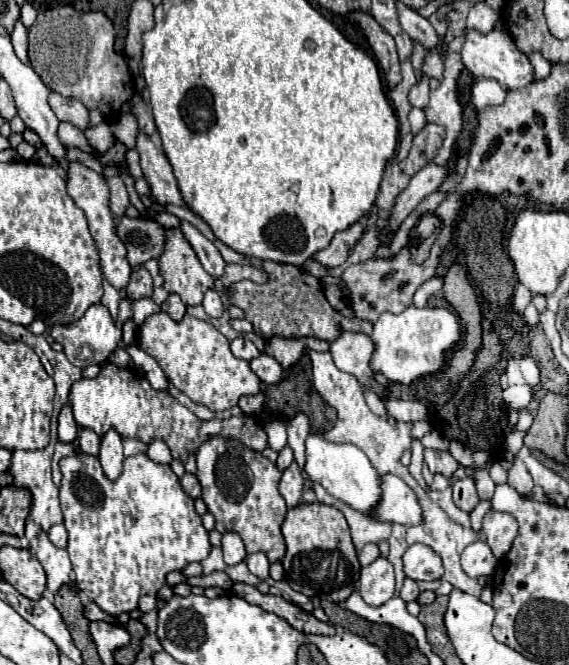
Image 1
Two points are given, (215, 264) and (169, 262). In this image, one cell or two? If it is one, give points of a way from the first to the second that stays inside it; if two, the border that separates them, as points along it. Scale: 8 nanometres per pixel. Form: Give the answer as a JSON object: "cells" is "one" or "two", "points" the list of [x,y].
{"cells":"two","points":[[180,229],[183,236],[191,244],[195,254],[197,254],[197,258],[199,258],[203,268],[210,275],[215,276]]}

